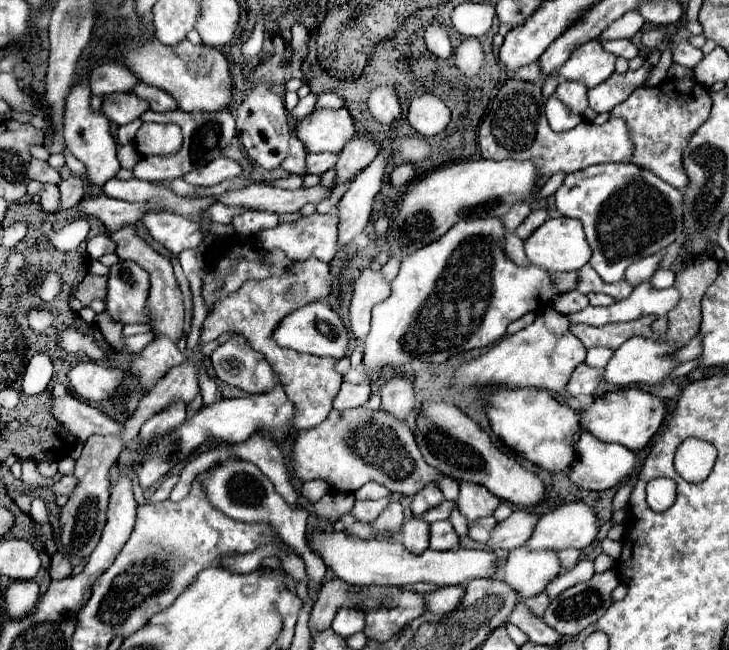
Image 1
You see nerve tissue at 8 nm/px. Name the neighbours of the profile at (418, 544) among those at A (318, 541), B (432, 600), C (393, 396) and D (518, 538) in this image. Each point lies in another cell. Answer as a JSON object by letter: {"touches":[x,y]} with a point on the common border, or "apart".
{"A":{"touches":[410,550]},"B":"apart","C":"apart","D":"apart"}

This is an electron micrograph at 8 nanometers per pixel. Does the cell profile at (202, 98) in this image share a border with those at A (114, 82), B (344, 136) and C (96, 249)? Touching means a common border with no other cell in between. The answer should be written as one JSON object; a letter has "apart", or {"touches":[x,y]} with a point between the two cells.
{"A":{"touches":[132,71]},"B":"apart","C":"apart"}

